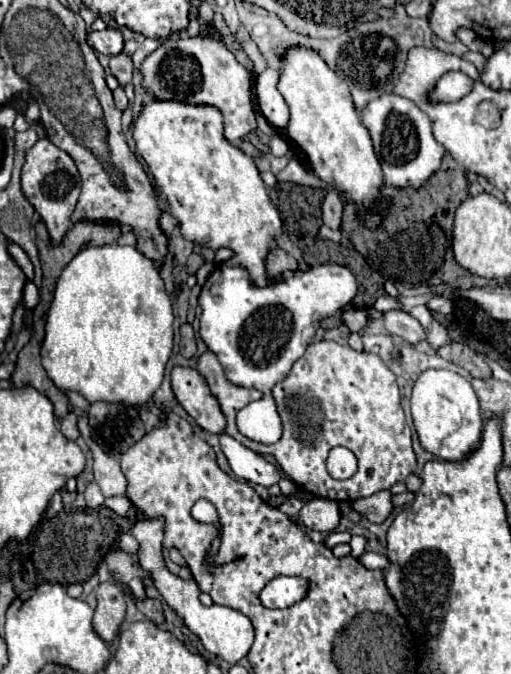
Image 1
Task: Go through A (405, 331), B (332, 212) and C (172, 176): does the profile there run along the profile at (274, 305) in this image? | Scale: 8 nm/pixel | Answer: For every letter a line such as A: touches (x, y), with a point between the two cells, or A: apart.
A: apart
B: apart
C: touches (248, 275)

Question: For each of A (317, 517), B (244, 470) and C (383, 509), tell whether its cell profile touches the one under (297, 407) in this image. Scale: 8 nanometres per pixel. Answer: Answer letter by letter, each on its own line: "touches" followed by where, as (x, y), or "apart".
A: touches (325, 497)
B: touches (243, 443)
C: touches (369, 495)

